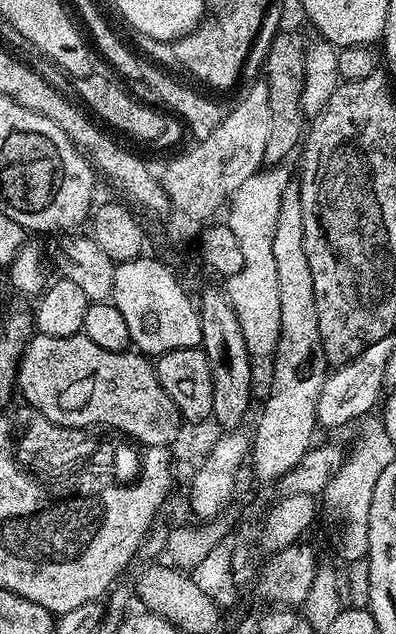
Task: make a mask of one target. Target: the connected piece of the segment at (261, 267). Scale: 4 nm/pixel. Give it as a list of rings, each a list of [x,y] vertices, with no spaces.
[[[268,166],[254,173],[230,197],[226,223],[234,230],[238,246],[242,250],[242,270],[227,277],[222,291],[227,296],[234,314],[238,314],[238,326],[242,326],[242,338],[246,338],[249,356],[271,357],[276,350],[282,326],[282,305],[278,299],[278,270],[274,267],[274,226],[278,226],[278,210],[282,210],[282,194],[290,182],[287,167]]]

